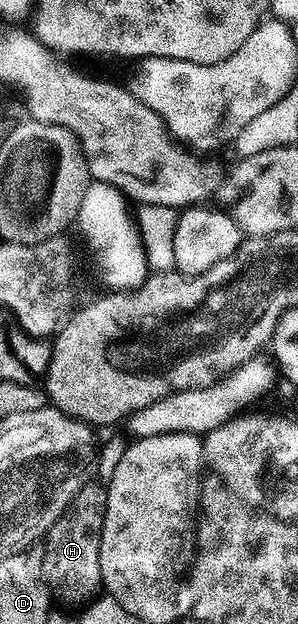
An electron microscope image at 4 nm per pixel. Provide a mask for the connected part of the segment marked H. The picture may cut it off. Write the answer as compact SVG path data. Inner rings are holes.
M85 483L70 499L66 511L48 529L42 538L44 546L44 558L42 559L42 575L44 583L48 586L48 592L56 597L64 605L80 605L91 602L101 592L102 582L96 578L96 568L100 566L100 536L104 526L104 512L106 511L107 488L103 484Z

